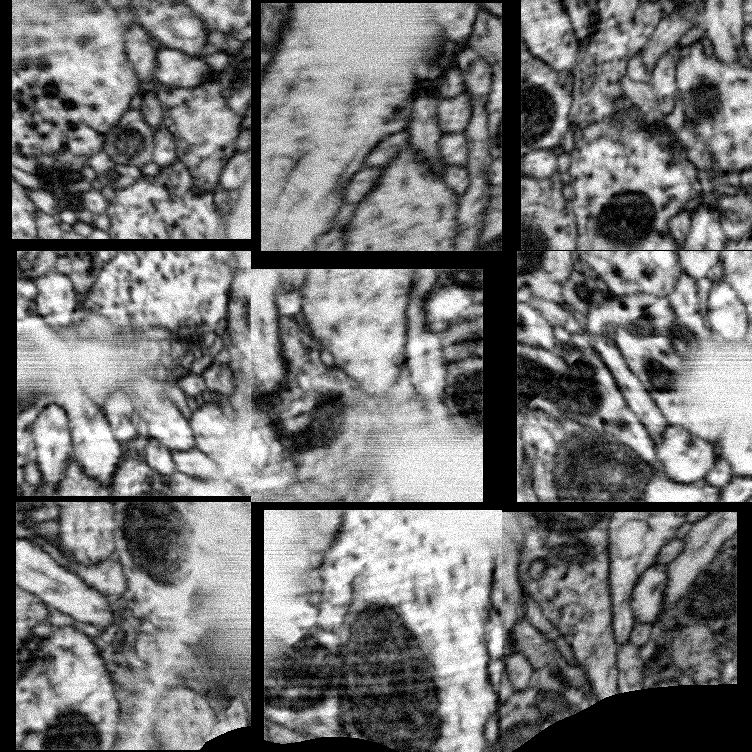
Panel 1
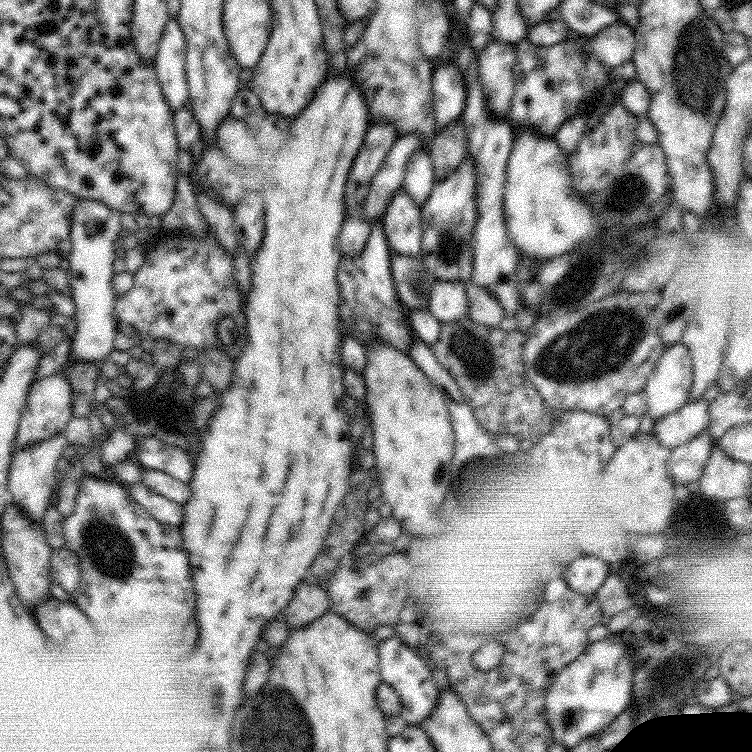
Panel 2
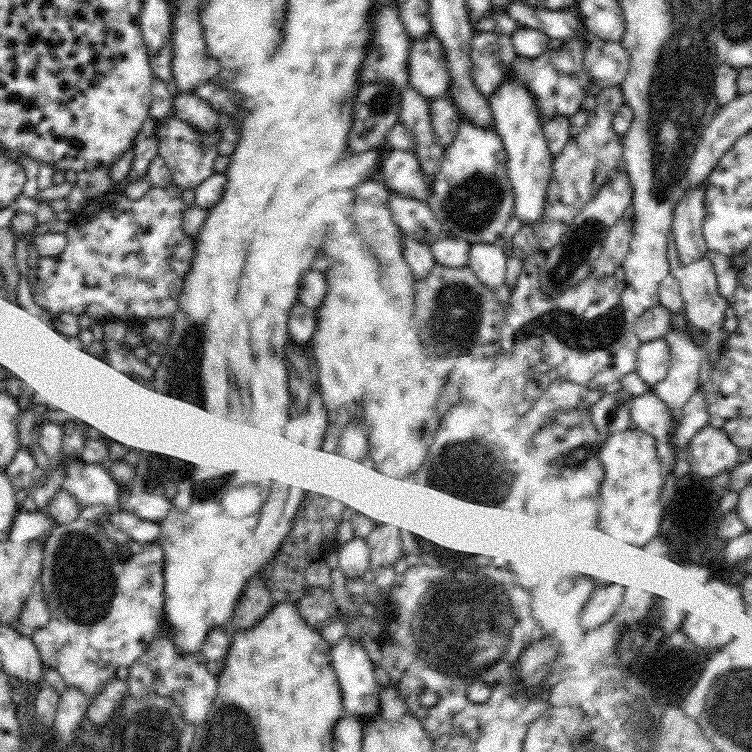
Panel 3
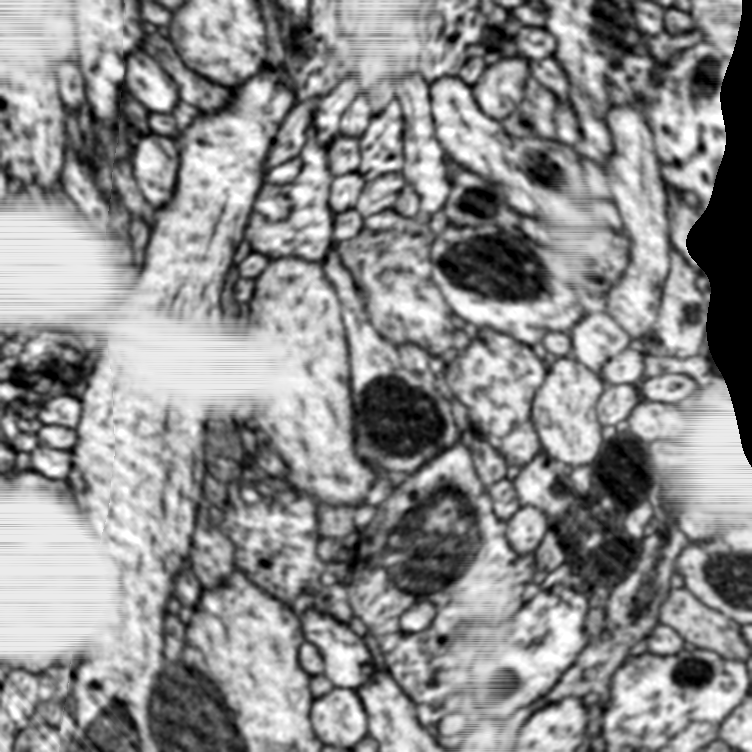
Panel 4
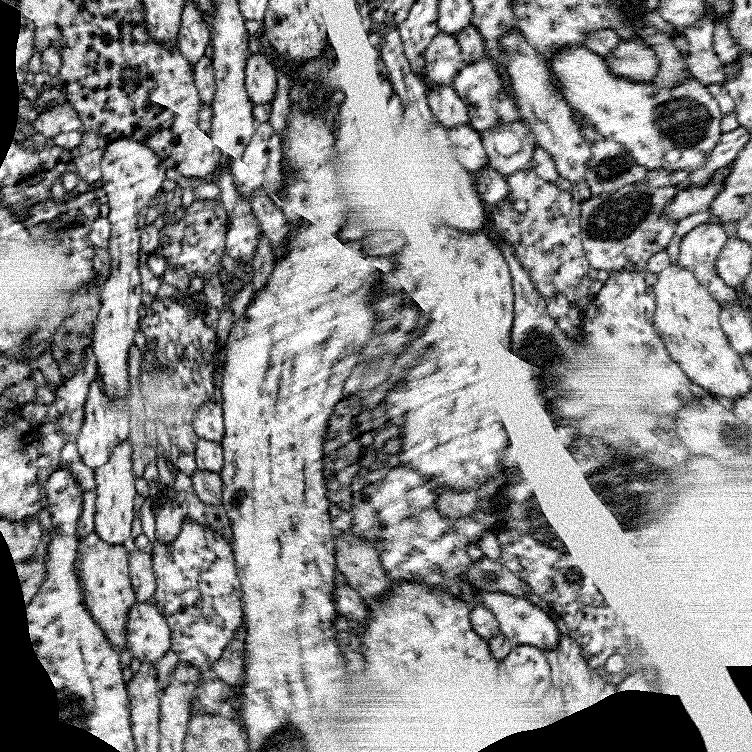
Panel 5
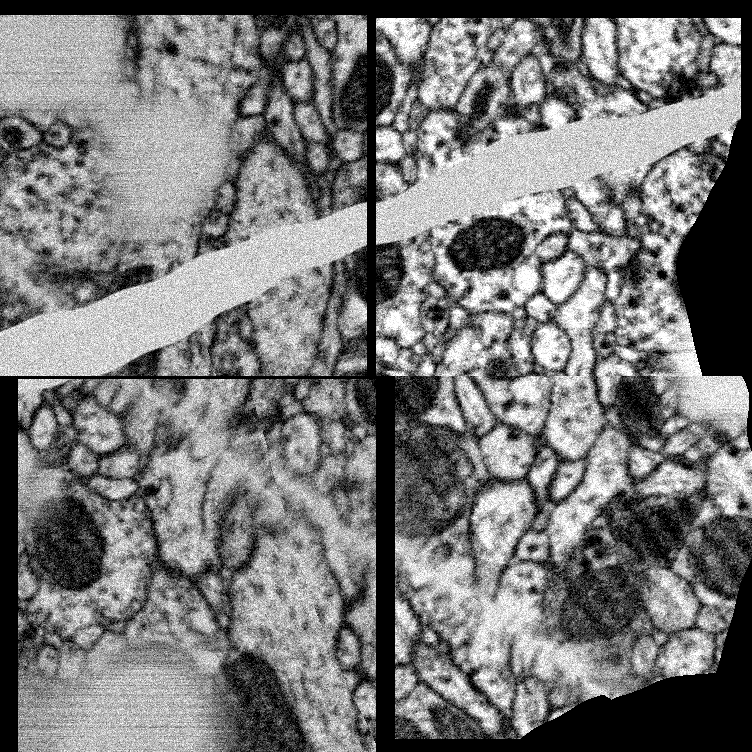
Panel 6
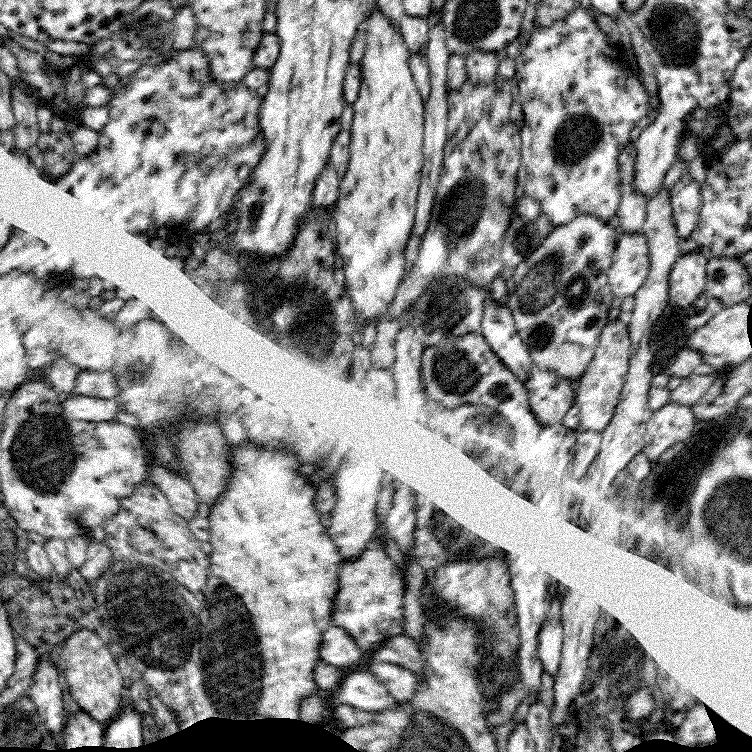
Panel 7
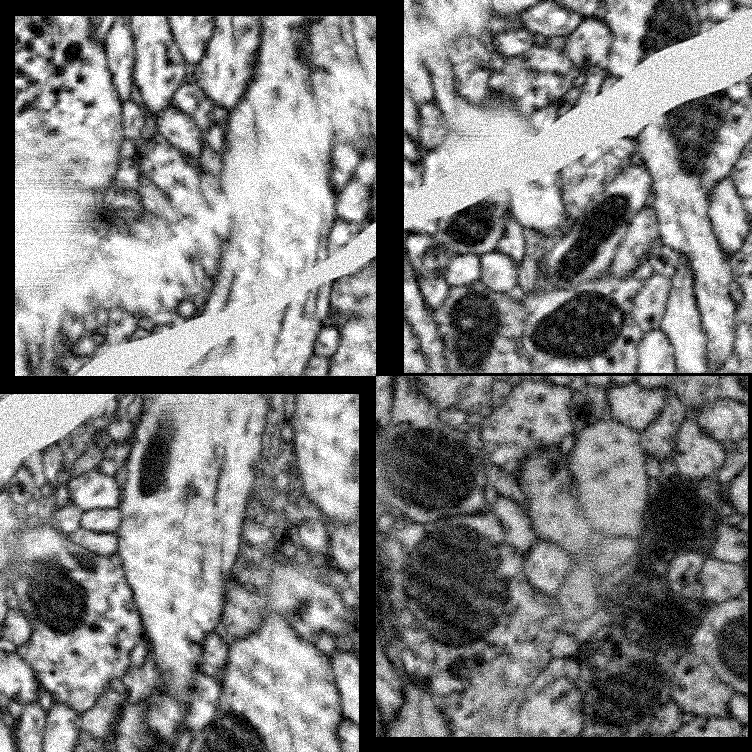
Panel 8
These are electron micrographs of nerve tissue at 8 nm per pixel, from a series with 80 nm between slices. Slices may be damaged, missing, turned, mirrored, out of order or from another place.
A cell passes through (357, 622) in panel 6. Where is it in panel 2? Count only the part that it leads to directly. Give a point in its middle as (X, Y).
(461, 747)

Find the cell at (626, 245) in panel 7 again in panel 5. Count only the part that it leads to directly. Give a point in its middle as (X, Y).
(736, 260)

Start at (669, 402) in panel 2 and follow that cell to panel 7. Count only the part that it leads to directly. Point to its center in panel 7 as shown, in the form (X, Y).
(694, 41)

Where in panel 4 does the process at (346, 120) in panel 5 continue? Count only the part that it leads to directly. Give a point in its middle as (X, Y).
(289, 139)

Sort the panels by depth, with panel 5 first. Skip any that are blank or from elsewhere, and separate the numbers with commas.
5, 4, 2, 8, 3, 6, 1, 7

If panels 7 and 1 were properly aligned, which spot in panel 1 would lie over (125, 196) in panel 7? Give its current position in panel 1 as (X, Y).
(146, 297)

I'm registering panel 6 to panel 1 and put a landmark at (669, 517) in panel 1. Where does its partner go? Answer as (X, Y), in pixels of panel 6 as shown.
(527, 503)

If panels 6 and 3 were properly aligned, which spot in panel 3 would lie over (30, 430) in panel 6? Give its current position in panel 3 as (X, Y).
(10, 462)

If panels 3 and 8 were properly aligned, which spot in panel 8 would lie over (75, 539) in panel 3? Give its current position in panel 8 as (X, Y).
(39, 556)

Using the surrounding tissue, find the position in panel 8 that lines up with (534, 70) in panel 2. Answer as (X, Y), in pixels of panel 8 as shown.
(507, 79)

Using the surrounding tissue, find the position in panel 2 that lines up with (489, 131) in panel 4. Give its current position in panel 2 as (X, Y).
(583, 213)

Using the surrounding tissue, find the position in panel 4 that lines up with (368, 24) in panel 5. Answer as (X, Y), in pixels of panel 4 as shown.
(287, 92)

